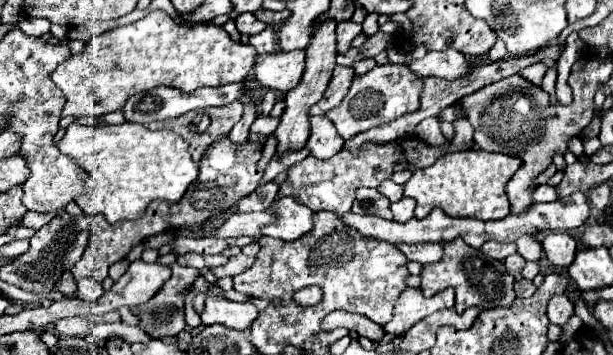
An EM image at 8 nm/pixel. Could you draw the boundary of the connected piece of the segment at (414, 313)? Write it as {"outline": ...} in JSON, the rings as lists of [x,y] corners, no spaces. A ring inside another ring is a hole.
{"outline":[[[407,288],[403,294],[399,294],[395,302],[395,314],[391,322],[387,322],[383,328],[389,334],[405,334],[415,322],[423,320],[425,316],[455,306],[455,292],[453,290],[441,290],[439,294],[425,298],[419,288]]]}

